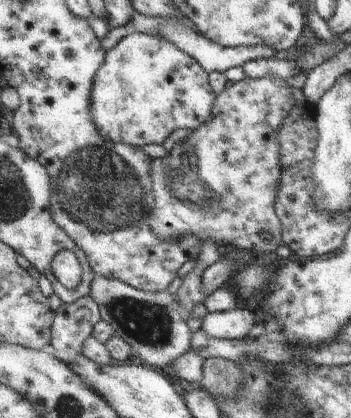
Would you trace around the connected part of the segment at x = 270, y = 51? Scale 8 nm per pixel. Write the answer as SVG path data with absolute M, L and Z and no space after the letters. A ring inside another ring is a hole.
M135 12L133 20L131 20L131 32L141 32L141 34L151 34L151 36L159 36L159 38L169 38L171 42L179 44L179 48L183 48L185 52L189 52L193 58L199 60L199 64L203 64L203 68L211 74L211 72L227 72L233 66L245 66L247 62L253 60L273 60L275 58L275 48L273 46L255 46L255 48L247 48L247 46L239 46L239 48L225 48L223 44L217 44L213 40L209 40L205 34L201 34L199 30L193 30L189 26L185 26L179 20L167 20L167 18L149 18L141 12Z

